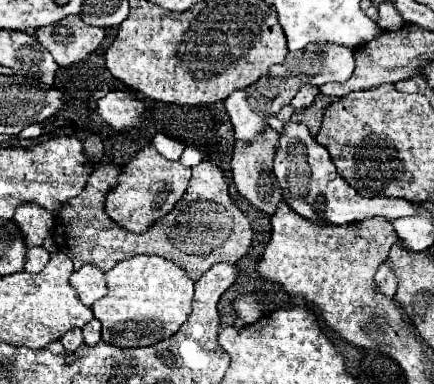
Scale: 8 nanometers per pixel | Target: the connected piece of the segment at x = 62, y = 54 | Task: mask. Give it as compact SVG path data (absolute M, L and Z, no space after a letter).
M78 16L36 30L38 42L54 56L58 66L70 66L92 54L104 40L102 28L86 26Z

